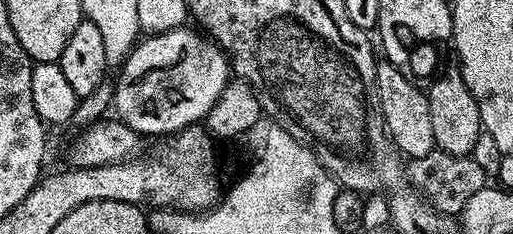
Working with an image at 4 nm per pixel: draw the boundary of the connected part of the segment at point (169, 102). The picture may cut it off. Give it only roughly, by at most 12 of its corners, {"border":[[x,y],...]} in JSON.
{"border":[[198,29],[136,42],[114,113],[141,136],[202,123],[228,55]]}

